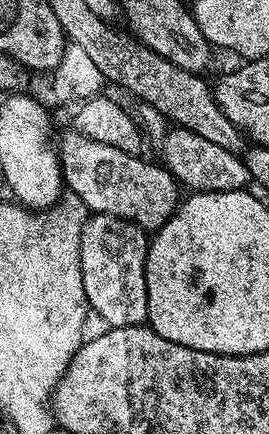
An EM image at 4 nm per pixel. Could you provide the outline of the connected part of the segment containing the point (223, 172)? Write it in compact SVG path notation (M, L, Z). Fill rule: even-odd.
M170 127L160 144L162 156L160 159L164 167L168 168L169 173L177 179L178 185L185 187L186 184L186 189L195 192L226 192L250 187L249 171L244 159L238 153L223 150L223 146L215 146L215 142L199 138L199 134L191 130Z

